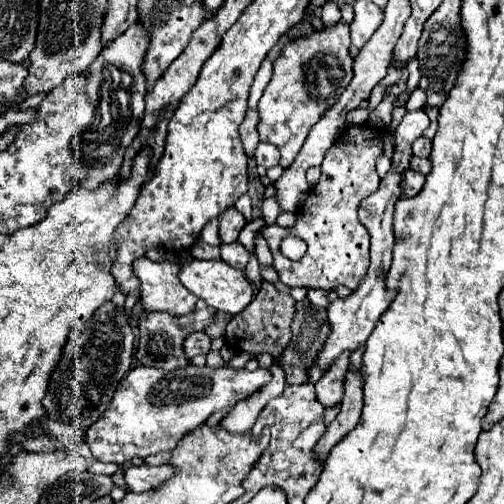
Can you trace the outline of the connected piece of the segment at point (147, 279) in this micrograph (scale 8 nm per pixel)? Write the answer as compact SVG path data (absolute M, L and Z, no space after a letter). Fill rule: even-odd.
M139 257L133 265L133 273L139 279L141 303L145 309L169 311L171 315L187 315L195 309L197 299L181 285L177 263Z

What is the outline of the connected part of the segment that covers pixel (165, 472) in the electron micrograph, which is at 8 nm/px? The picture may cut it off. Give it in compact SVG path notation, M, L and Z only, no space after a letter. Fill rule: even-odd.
M139 465L139 467L127 467L123 477L125 477L125 483L127 483L129 491L143 493L143 491L159 487L165 479L171 477L171 473L175 473L171 469L171 465L159 465L159 467Z

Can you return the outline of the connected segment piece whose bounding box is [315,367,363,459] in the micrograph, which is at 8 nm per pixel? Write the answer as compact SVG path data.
M349 367L343 385L345 385L345 391L343 391L343 401L341 401L341 411L331 421L325 435L319 439L319 443L315 447L315 451L323 459L357 425L357 421L361 417L361 407L363 407L363 377L361 377L361 373L355 371L353 367Z

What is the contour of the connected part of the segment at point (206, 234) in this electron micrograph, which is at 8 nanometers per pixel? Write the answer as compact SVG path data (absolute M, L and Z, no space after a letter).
M219 219L207 223L207 225L203 227L203 233L201 233L199 237L201 237L205 243L209 243L209 245L221 245L221 241L219 241Z

